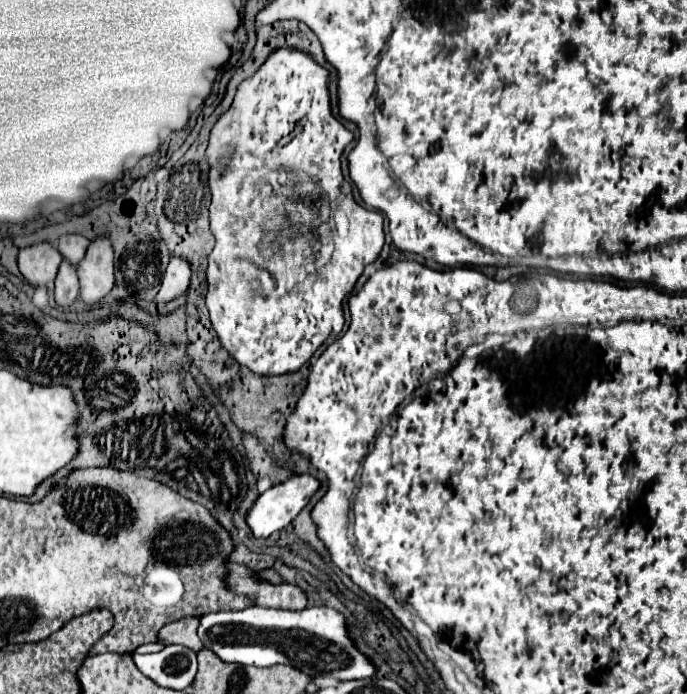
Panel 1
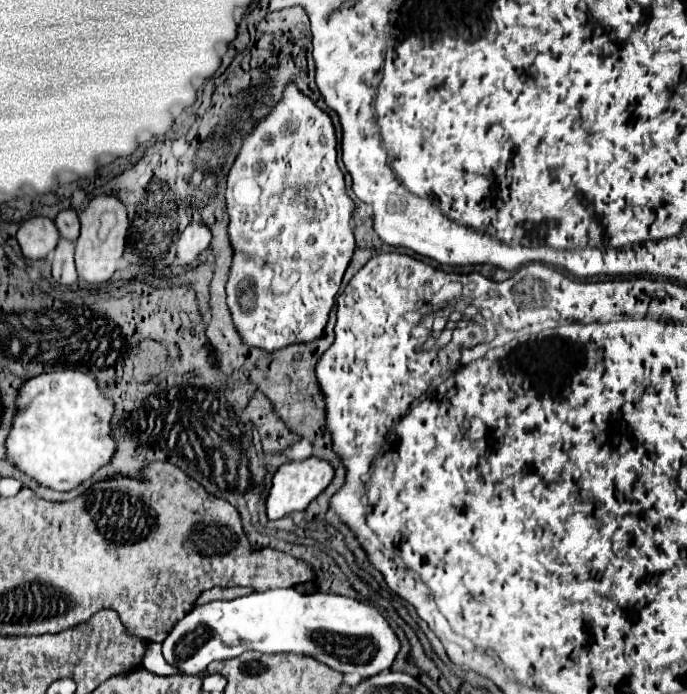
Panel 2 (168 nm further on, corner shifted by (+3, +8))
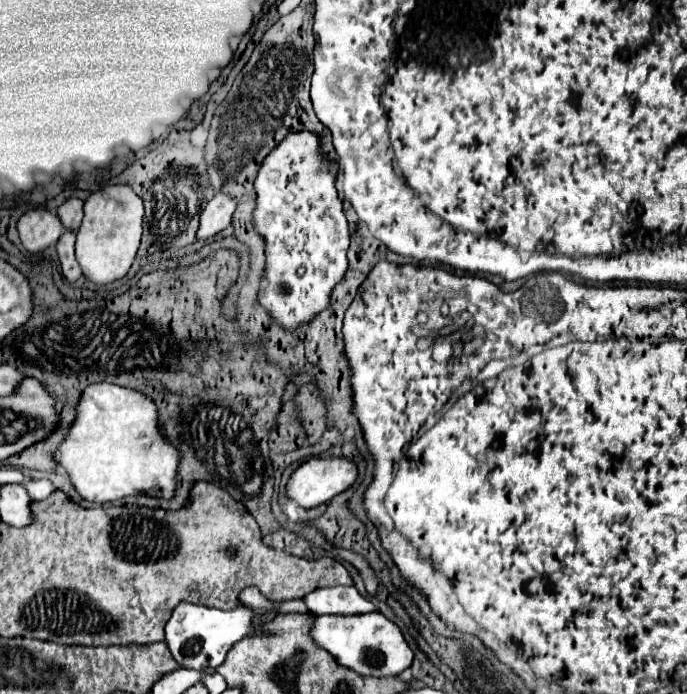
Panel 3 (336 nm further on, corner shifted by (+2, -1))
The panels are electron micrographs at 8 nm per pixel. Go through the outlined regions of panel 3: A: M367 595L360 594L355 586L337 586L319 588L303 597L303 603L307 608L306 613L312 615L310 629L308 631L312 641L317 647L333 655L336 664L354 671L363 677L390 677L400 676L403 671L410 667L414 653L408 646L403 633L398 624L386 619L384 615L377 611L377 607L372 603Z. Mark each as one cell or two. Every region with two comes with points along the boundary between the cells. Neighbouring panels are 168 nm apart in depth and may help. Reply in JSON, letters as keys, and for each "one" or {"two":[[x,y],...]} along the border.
{"A":{"two":[[376,611],[334,614],[314,613],[312,615]]}}

